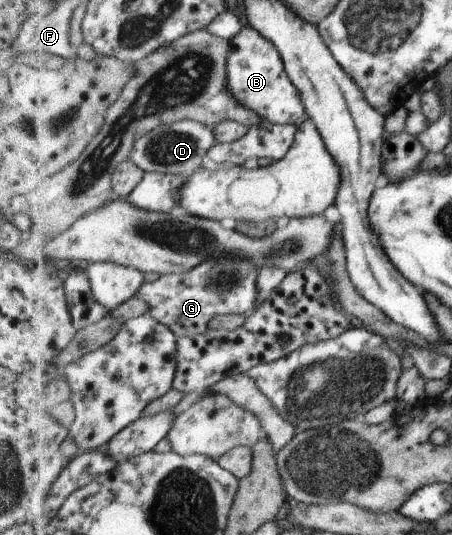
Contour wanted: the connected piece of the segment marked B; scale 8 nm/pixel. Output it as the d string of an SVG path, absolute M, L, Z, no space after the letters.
M251 25L230 39L230 55L227 56L228 89L247 109L252 109L267 122L281 125L298 125L305 119L306 106L298 86L286 72L285 62L278 46L269 41Z

